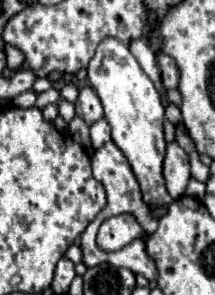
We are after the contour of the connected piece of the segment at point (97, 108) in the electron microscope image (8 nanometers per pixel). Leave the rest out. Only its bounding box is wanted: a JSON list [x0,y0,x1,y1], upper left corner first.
[76,87,104,126]

